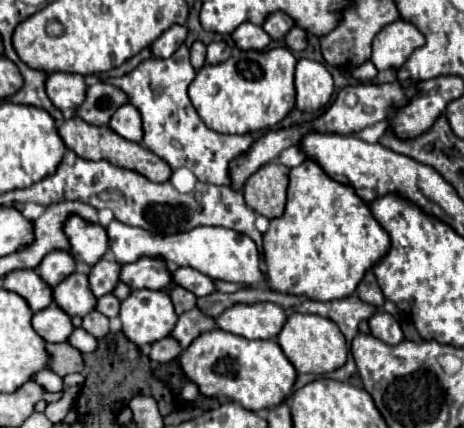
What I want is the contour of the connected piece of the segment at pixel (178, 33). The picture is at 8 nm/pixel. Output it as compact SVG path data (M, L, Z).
M172 26L170 30L166 30L152 46L150 46L150 52L154 58L170 58L176 48L184 42L186 38L186 28L184 26Z

